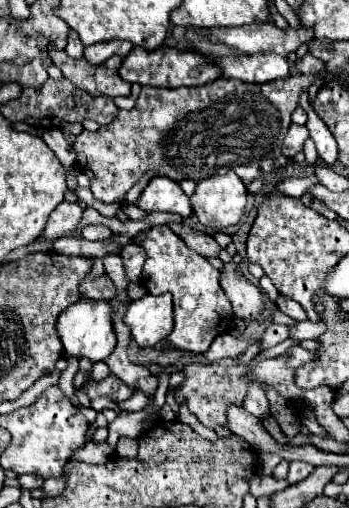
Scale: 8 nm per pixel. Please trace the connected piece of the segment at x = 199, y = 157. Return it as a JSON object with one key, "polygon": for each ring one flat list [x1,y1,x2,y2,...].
{"polygon":[[291,75,291,77,285,77,285,79,277,79,277,81,269,81,269,83,263,83,263,85,249,85,249,83,241,83,237,79,217,79,205,87,179,87,179,88,158,88,152,86,142,86,141,95,137,99,137,105,131,109,131,111,119,111,117,115,117,121,113,121,111,125,105,125,101,127,97,133,91,133,91,131,83,131,81,135,77,135,75,143,73,143,73,149,77,153,77,167,85,173,91,175,91,191,93,195,103,201,103,203,113,203,113,201,119,201,125,197,125,193,147,173,147,171,157,171,157,175,165,175,173,181,181,181,181,179,193,179,193,181,201,181,205,177,211,177,211,175,225,175,227,171,233,171,237,173,243,181,253,181,253,179,261,179,273,171,279,171,283,167,287,167,287,163,291,159,287,159,283,153,281,153,281,145,283,145,283,137,289,129,289,123,291,123,291,113,295,111,297,107,297,99,301,95,303,89,307,89,313,81,317,79,317,75]]}

